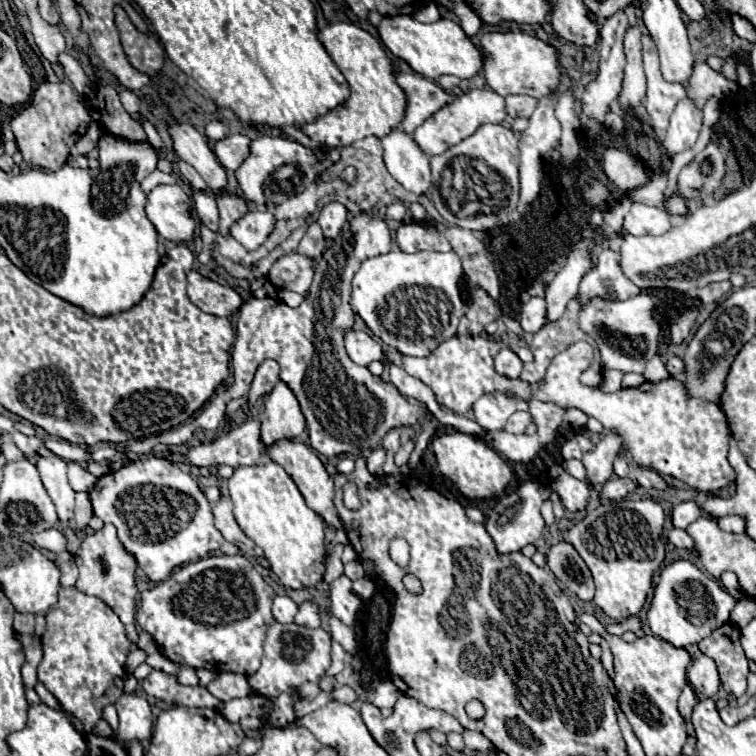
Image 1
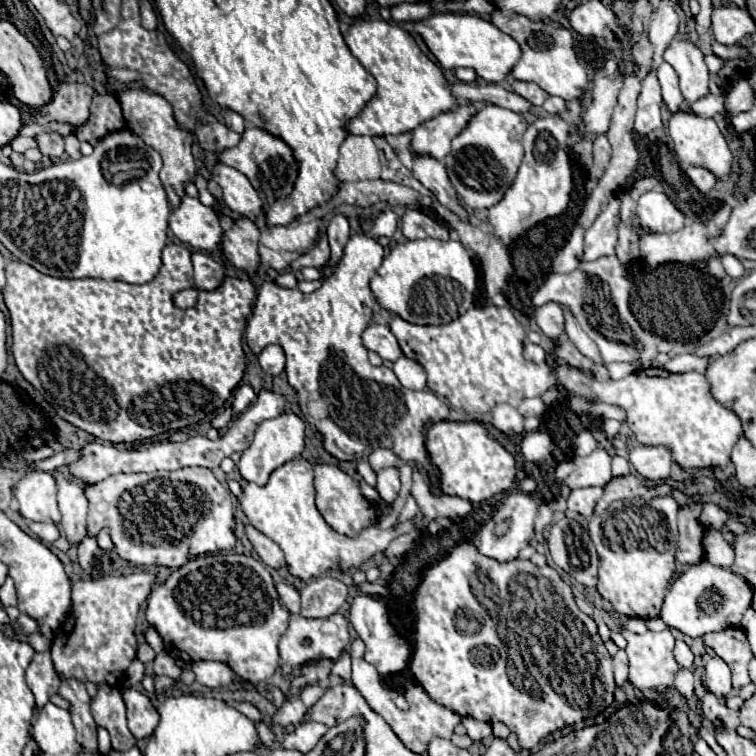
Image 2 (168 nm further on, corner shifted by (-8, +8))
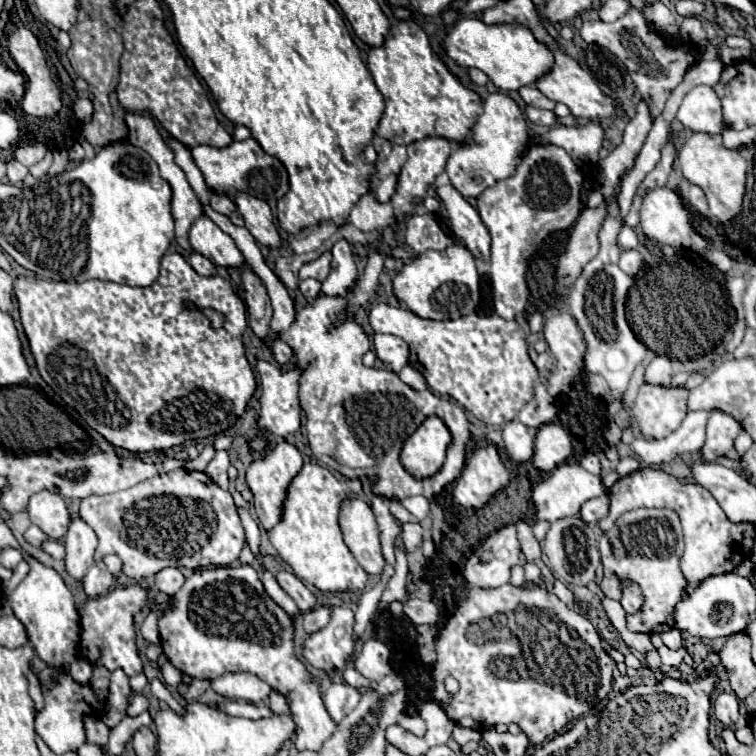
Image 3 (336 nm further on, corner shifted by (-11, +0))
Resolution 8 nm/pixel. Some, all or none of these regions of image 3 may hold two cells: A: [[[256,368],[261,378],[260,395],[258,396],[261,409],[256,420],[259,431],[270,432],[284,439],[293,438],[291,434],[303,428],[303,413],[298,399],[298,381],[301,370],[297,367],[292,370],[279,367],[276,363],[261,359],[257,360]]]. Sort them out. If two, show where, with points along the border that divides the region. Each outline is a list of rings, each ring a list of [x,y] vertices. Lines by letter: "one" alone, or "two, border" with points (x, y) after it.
A: one

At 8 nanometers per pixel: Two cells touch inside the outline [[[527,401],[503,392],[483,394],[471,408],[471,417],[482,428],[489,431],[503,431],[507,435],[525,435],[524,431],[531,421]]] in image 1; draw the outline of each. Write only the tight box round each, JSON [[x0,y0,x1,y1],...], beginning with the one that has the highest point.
[[471,392,528,431],[503,411,531,435]]

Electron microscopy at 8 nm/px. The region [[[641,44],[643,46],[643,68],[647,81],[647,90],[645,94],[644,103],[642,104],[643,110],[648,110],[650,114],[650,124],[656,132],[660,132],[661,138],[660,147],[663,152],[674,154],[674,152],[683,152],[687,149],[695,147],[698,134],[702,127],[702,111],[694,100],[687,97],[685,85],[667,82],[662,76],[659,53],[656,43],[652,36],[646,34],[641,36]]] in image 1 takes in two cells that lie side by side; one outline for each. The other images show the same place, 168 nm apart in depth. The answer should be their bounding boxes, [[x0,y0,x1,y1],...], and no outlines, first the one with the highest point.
[[641,36,687,135],[660,98,702,154]]

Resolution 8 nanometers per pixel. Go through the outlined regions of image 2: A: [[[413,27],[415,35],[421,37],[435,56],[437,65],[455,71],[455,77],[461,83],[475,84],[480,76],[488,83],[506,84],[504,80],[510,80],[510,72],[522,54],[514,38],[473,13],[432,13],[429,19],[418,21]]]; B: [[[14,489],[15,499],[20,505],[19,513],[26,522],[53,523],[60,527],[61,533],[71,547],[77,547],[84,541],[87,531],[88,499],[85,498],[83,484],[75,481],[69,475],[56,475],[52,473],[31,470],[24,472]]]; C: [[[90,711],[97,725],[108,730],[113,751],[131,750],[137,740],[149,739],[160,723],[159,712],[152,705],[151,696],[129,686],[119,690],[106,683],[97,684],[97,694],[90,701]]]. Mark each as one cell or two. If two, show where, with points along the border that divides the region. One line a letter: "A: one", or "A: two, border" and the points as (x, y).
A: two, border (455, 70), (458, 66), (471, 67), (478, 75)
B: two, border (55, 477), (56, 502), (60, 512), (58, 525)
C: two, border (121, 690), (121, 698), (126, 708), (126, 724), (129, 732), (136, 740)

